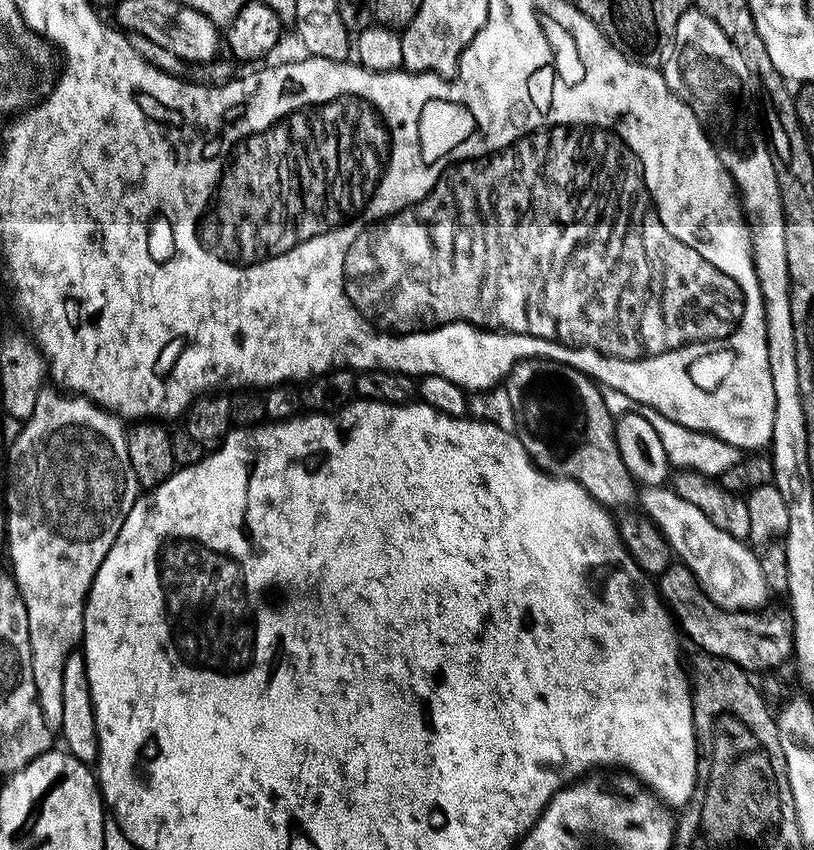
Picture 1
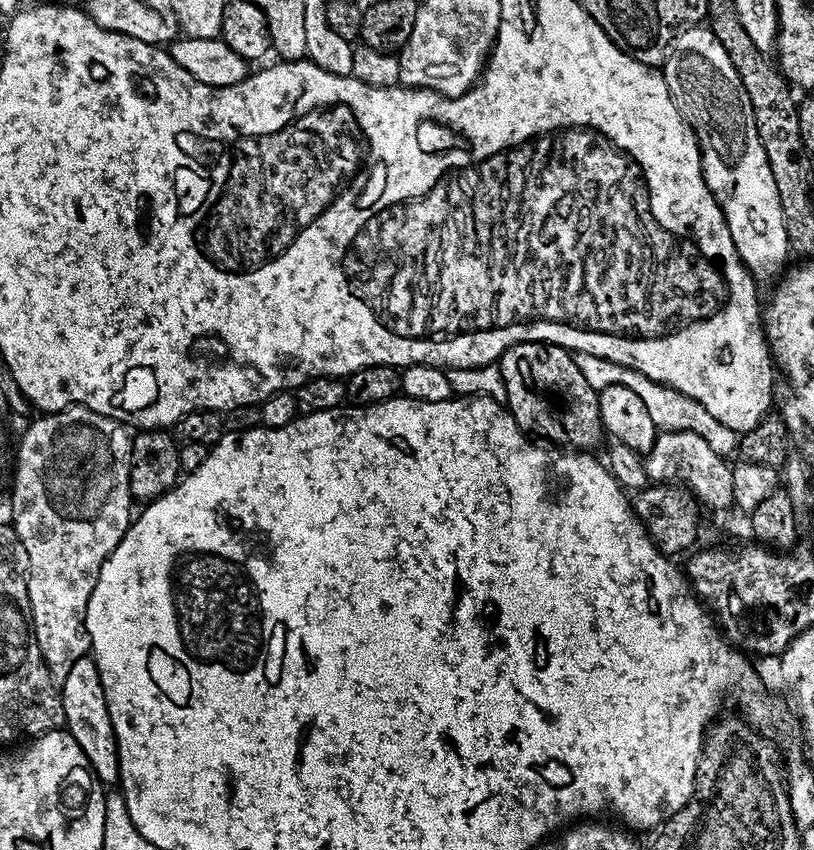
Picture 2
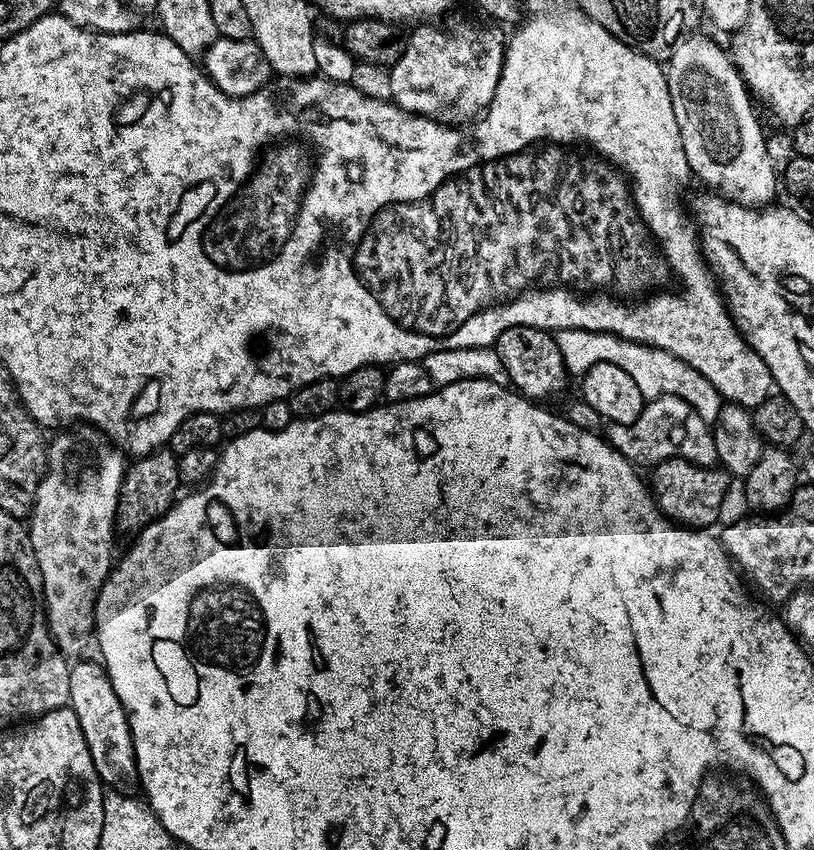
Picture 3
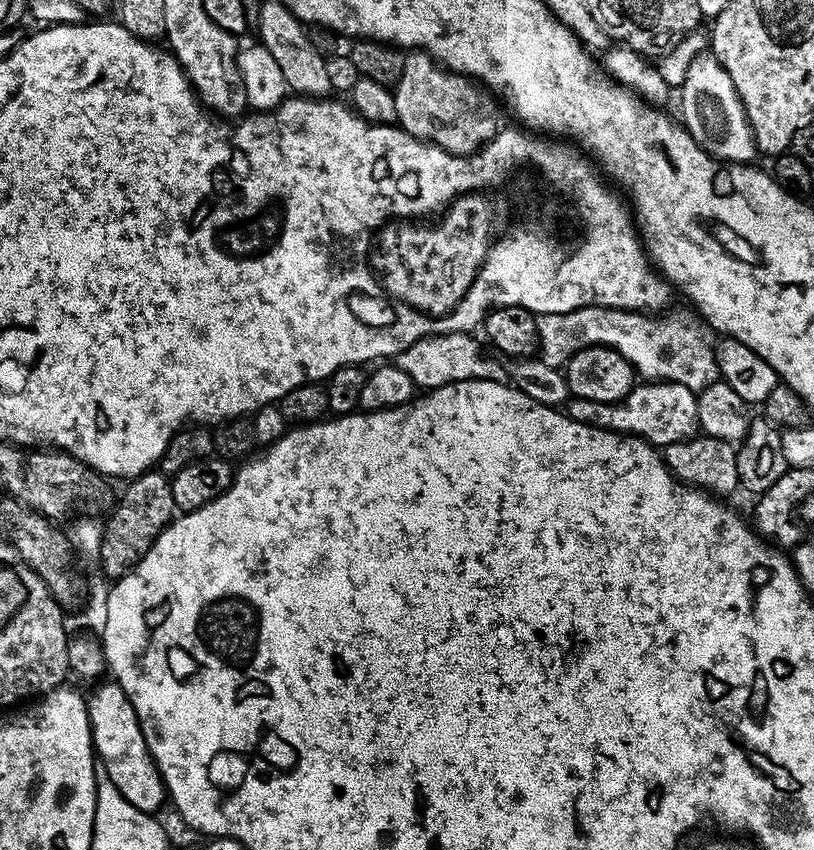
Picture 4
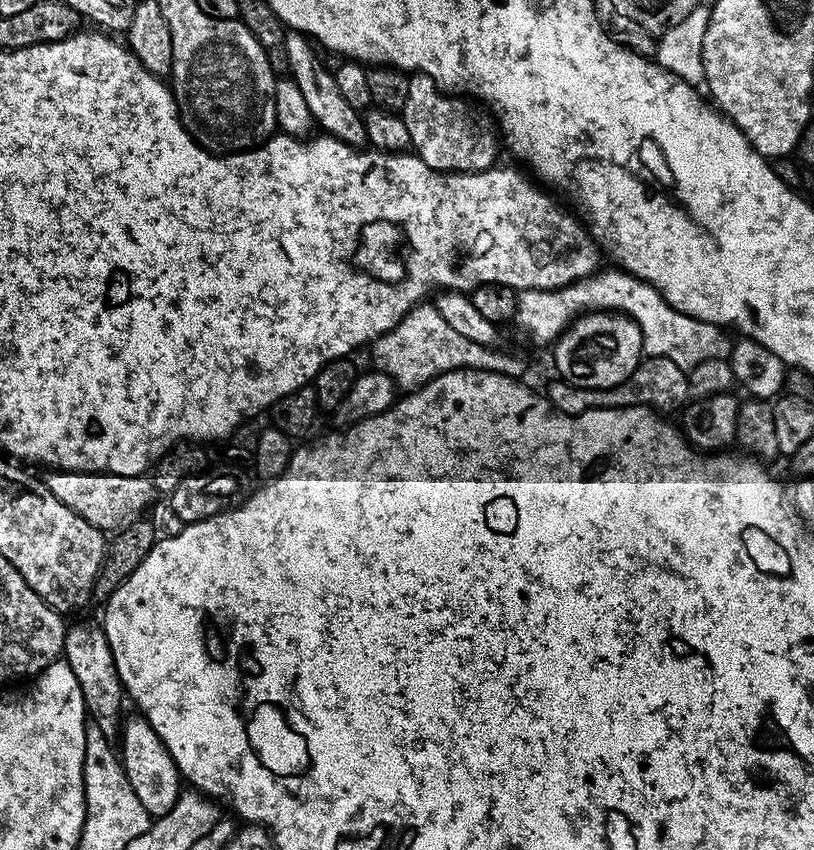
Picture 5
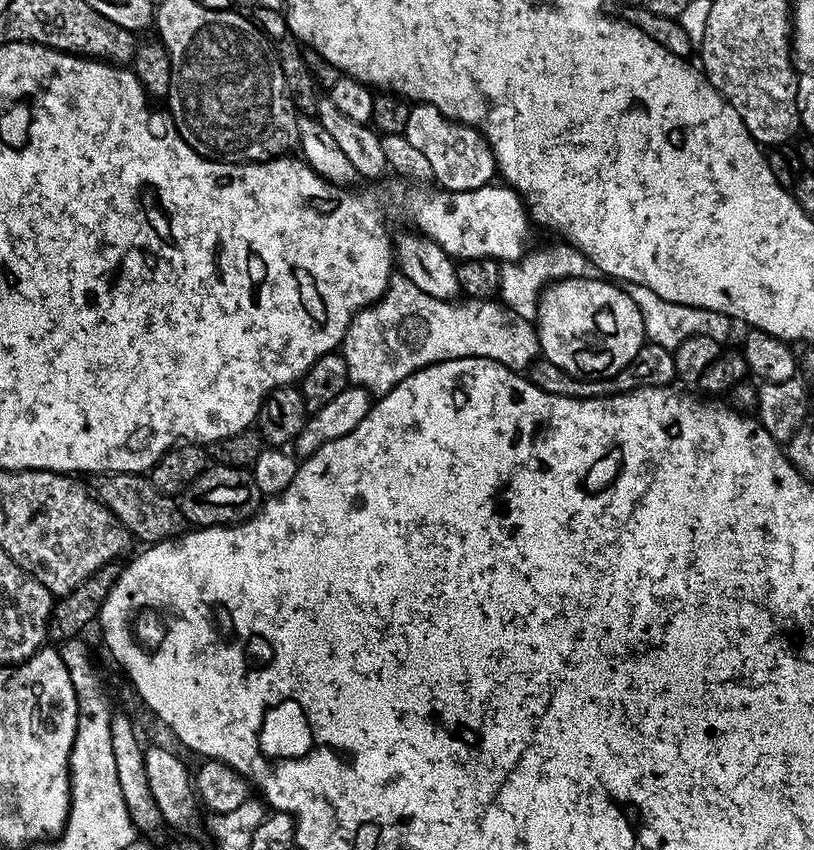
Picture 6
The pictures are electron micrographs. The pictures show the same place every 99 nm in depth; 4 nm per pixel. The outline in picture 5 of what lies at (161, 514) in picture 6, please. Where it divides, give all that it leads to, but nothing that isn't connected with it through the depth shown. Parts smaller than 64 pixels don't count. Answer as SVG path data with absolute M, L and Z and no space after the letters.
M52 470L46 476L50 494L62 502L62 506L70 506L74 514L82 514L90 526L105 534L115 534L121 528L129 528L136 520L145 515L144 512L158 499L156 487L147 475L123 476L113 472L69 472Z

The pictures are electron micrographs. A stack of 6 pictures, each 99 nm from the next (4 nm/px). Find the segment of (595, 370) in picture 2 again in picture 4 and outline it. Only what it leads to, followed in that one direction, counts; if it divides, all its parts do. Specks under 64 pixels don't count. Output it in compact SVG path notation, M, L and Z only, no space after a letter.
M575 308L566 314L550 314L536 316L536 343L538 358L546 366L563 369L574 354L587 348L612 348L622 358L631 362L633 369L645 381L669 380L686 386L694 393L699 393L706 386L717 383L721 379L720 361L715 347L708 345L708 340L692 324L684 320L675 320L672 316L645 314L623 308Z

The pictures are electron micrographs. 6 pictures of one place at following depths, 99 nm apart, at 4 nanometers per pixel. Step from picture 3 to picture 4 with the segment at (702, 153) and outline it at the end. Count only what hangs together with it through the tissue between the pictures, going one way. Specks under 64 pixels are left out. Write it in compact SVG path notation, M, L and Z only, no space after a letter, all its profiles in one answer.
M700 56L685 70L684 85L680 88L680 116L684 129L692 135L694 142L698 142L698 146L702 146L702 150L710 153L716 161L746 164L758 156L756 140L738 98L738 90L734 90L730 74L726 74L715 56Z

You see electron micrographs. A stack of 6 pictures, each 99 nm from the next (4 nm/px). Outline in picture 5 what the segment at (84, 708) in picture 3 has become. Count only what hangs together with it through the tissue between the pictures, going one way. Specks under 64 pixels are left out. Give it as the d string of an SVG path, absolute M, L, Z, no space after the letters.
M136 714L133 720L123 721L118 739L118 755L128 787L132 788L149 815L155 818L170 811L182 793L182 777L162 738L158 738L158 734L143 715Z

